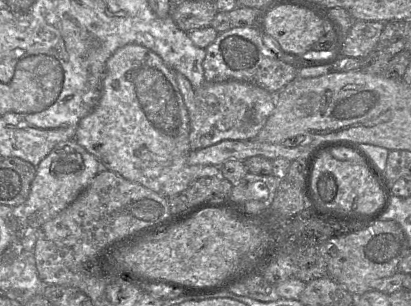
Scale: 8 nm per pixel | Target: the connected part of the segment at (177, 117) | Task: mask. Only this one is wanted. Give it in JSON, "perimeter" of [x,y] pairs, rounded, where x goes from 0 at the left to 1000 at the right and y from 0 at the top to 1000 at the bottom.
{"perimeter":[[[309,144],[263,193],[241,337],[192,399],[182,458],[234,513],[243,533],[243,556],[265,552],[409,650],[448,624],[484,582],[535,575],[533,542],[460,536],[460,435],[457,363],[421,235],[365,160],[336,144]]]}

